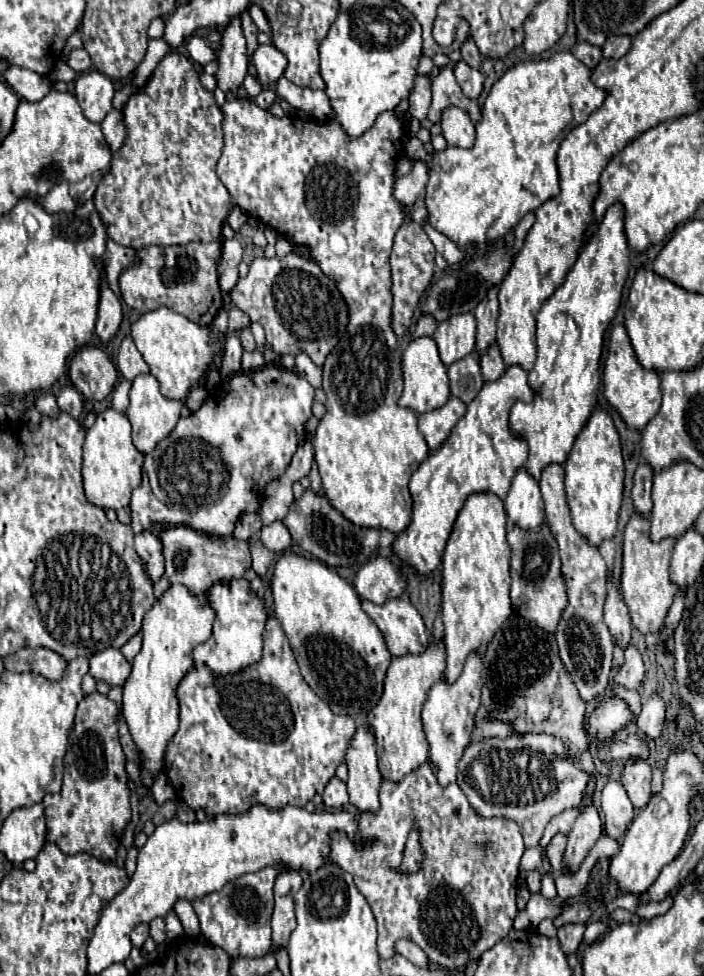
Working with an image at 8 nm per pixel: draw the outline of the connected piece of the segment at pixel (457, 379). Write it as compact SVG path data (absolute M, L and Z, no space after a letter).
M467 355L459 361L455 361L447 369L447 375L449 375L449 383L451 383L451 395L459 397L463 403L471 403L485 383L475 355Z

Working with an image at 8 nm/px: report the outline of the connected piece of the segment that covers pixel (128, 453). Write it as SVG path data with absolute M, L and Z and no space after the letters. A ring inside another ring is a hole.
M107 409L99 413L95 425L87 429L83 445L83 487L85 497L91 505L107 509L121 509L129 505L133 489L141 483L143 453L135 451L131 443L131 423L125 413Z

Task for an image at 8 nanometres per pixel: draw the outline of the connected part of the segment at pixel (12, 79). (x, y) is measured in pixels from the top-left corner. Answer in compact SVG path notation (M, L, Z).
M9 65L1 75L3 75L5 83L19 97L23 97L31 103L41 101L51 89L49 79L43 79L43 75L35 75L33 71L27 71L27 69L21 69L21 67L15 67L15 65Z

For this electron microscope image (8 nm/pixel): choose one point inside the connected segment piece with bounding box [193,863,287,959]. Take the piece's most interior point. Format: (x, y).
(238, 919)

